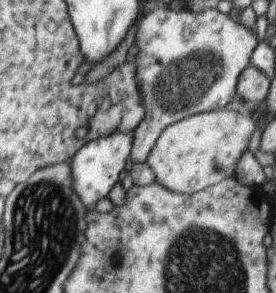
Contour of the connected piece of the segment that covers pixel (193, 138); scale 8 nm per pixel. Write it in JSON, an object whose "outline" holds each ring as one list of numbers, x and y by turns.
{"outline":[[224,108,188,116,162,132,147,162,152,166,158,183,175,192,195,194,236,173,236,165,248,151,256,129,258,127,250,113,238,110]]}

